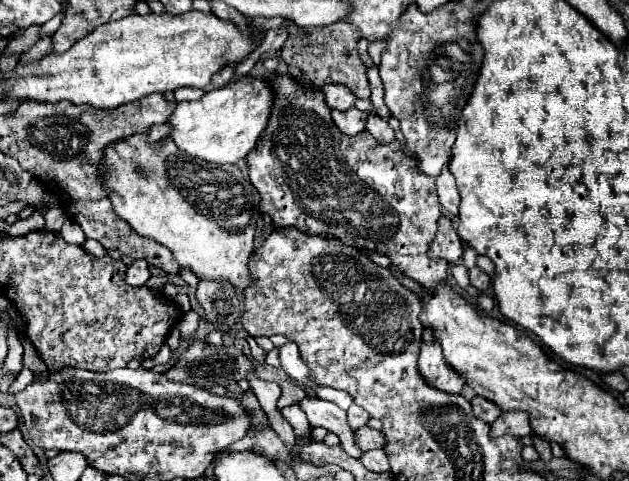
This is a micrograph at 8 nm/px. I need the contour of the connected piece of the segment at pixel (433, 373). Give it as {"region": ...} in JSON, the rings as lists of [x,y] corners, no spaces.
{"region":[[[437,340],[423,344],[421,346],[421,354],[419,354],[419,372],[421,376],[435,388],[449,392],[449,394],[457,394],[461,392],[465,378],[461,378],[461,374],[457,374],[443,358],[441,354],[441,346],[437,346]]]}

